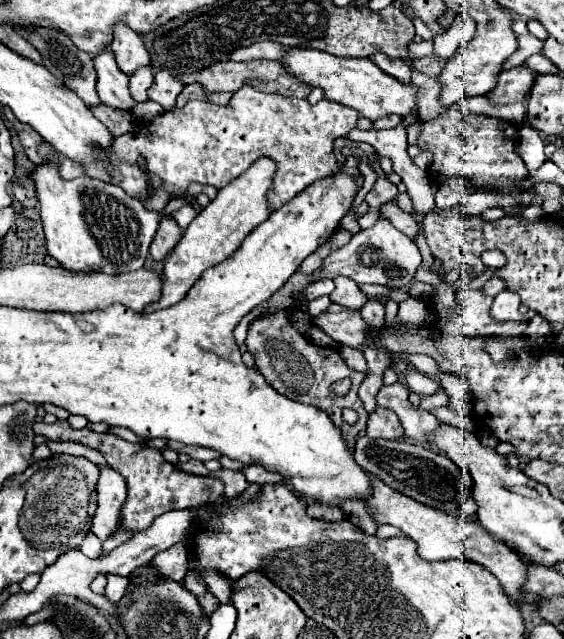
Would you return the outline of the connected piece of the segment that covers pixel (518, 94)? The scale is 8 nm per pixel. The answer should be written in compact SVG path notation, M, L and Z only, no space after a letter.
M522 66L512 68L512 70L502 70L498 74L496 88L490 94L486 94L486 98L494 106L522 102L534 84L534 78L536 78L536 72Z

